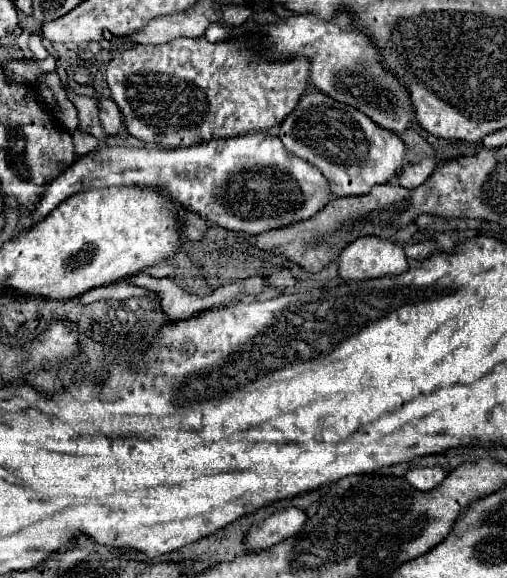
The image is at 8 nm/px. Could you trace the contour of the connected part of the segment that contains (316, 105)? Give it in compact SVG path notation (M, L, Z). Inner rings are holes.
M319 91L305 93L297 107L281 121L279 139L283 145L317 167L329 181L331 195L367 195L371 187L389 183L405 165L405 143L393 131L373 123L367 115L329 99Z

